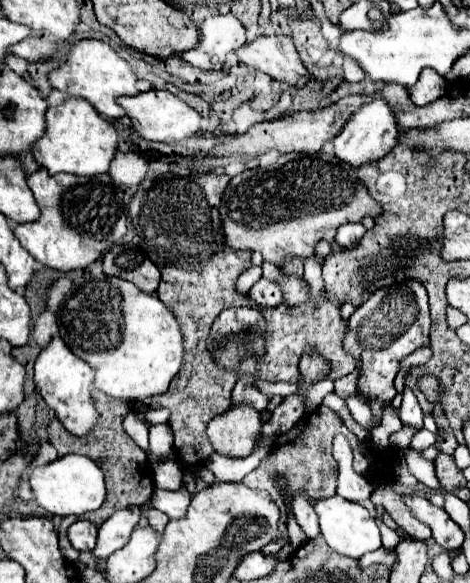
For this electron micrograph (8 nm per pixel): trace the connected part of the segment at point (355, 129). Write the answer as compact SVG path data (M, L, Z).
M374 97L370 103L364 103L362 107L358 107L352 115L354 117L348 119L344 129L334 139L336 157L350 163L352 167L360 167L364 163L382 159L396 145L396 135L398 135L398 125L390 103L384 97Z

